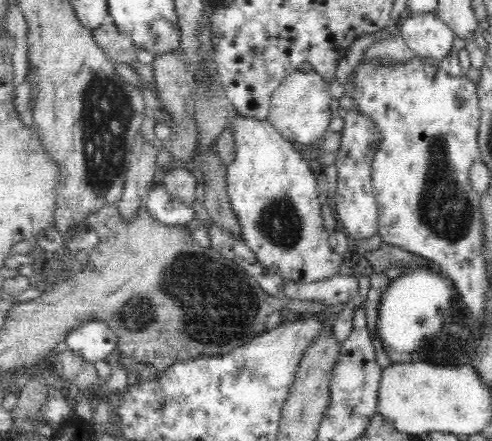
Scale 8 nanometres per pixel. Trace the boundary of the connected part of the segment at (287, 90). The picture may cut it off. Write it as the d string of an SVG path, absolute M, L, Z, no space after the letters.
M313 69L309 72L297 71L291 73L273 93L267 119L285 140L303 145L320 143L329 133L332 118L329 105L332 99L329 83L323 76Z

